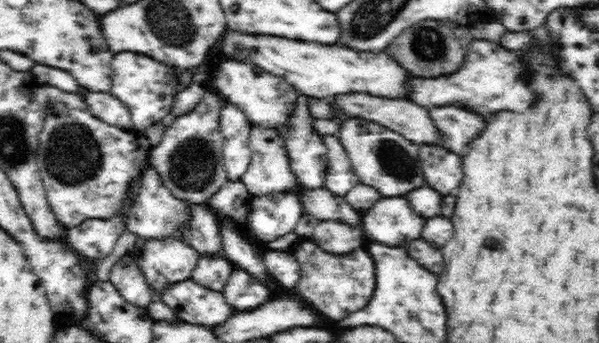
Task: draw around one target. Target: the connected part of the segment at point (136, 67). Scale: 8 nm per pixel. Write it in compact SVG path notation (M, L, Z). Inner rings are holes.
M117 53L111 66L112 85L109 92L126 104L134 130L140 133L166 117L175 103L176 93L186 89L193 81L193 72L188 69L172 67L139 53Z

